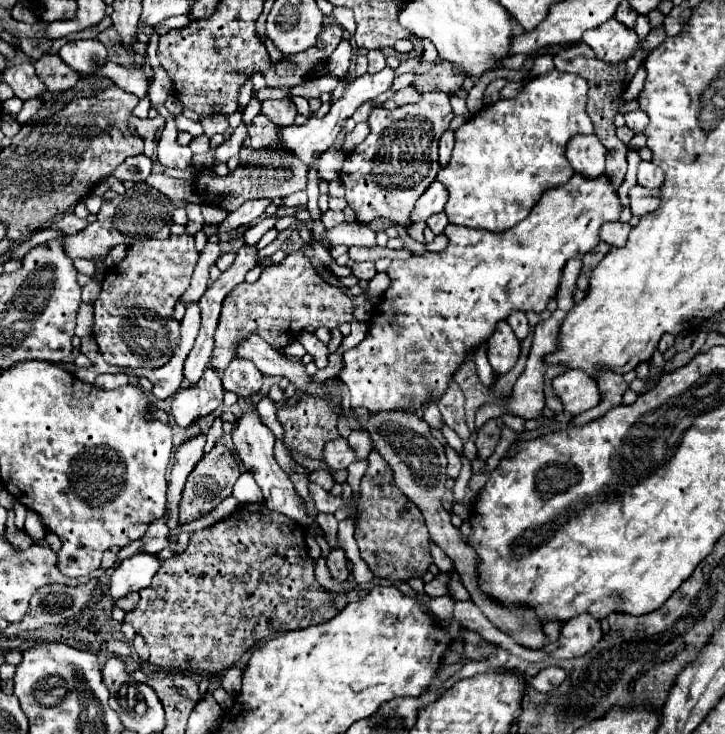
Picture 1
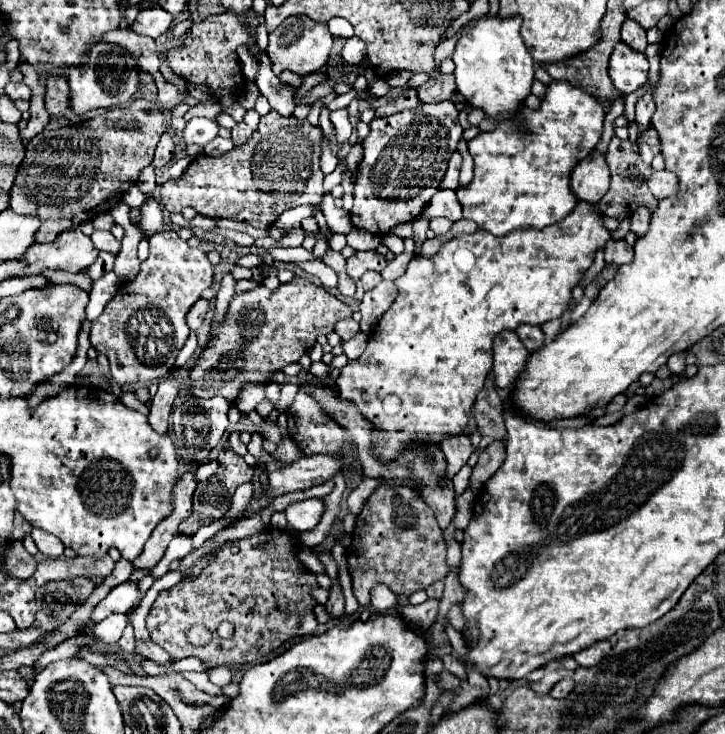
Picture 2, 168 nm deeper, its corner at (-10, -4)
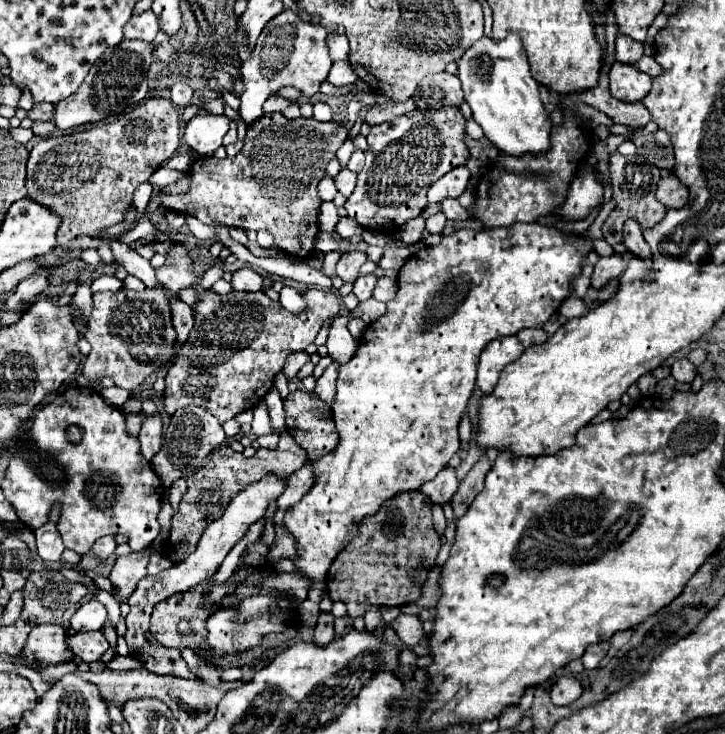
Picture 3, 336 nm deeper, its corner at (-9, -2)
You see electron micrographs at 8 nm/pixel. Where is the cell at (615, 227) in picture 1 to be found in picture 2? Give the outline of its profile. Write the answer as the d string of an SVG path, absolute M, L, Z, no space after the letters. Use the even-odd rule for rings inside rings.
M608 241L604 253L606 253L606 263L618 267L630 263L634 257L634 251L630 245L626 245L626 241Z

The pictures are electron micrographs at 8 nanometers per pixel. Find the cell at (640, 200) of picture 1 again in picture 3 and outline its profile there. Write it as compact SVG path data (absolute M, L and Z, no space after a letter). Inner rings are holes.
M629 219L625 223L625 227L623 227L623 243L625 243L627 251L631 251L635 255L641 255L641 257L649 257L651 255L649 245L643 239L643 231L641 231L637 219Z

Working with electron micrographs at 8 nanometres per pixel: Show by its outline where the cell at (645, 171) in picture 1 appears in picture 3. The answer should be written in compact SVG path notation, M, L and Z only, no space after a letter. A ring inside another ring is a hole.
M673 175L669 177L663 177L659 183L657 183L657 191L655 191L657 199L667 207L683 207L687 203L687 197L689 197L689 191L687 187Z

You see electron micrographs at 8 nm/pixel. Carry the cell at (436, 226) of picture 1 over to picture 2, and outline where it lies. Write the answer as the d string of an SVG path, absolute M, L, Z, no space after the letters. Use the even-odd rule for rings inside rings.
M436 217L430 221L430 229L436 233L436 235L444 235L448 233L452 227L452 221L450 219L444 219L444 217Z

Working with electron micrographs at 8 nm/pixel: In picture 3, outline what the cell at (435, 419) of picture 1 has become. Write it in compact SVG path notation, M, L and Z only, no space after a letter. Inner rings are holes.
M443 467L443 471L439 471L435 479L423 483L419 487L419 491L425 493L427 497L431 497L433 503L447 503L455 495L457 487L459 487L459 481L457 481L455 469Z

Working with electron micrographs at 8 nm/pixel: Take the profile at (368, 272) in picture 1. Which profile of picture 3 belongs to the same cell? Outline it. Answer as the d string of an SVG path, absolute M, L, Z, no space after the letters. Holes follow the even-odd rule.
M375 273L361 275L361 277L355 281L355 289L353 289L353 293L357 295L359 301L365 301L365 299L371 297L371 293L373 293L373 289L375 289L375 283L377 283Z

